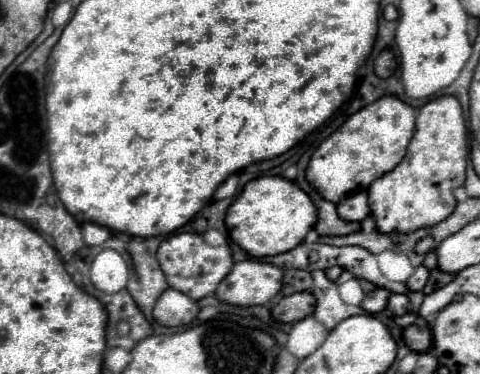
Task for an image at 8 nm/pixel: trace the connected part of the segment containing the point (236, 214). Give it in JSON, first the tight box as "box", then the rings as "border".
{"box":[225,177,317,257],"border":[[[257,177],[243,187],[239,197],[227,209],[225,227],[227,227],[231,241],[237,243],[247,255],[251,255],[251,257],[273,257],[273,255],[287,253],[287,251],[295,249],[305,239],[307,231],[313,229],[315,219],[317,219],[317,211],[315,211],[313,201],[293,181],[287,181],[283,177]]]}

